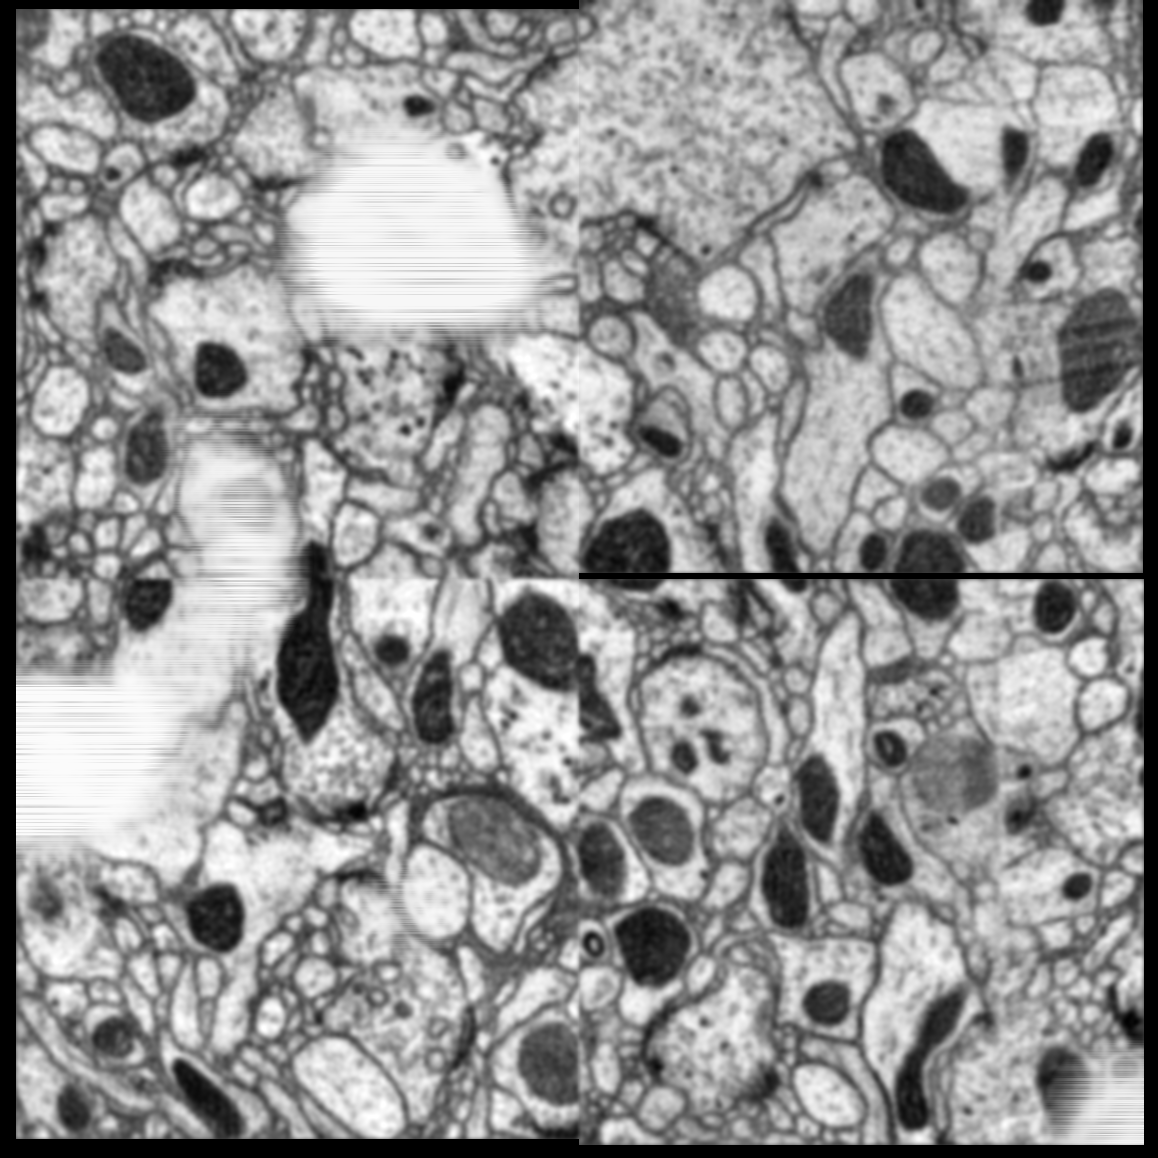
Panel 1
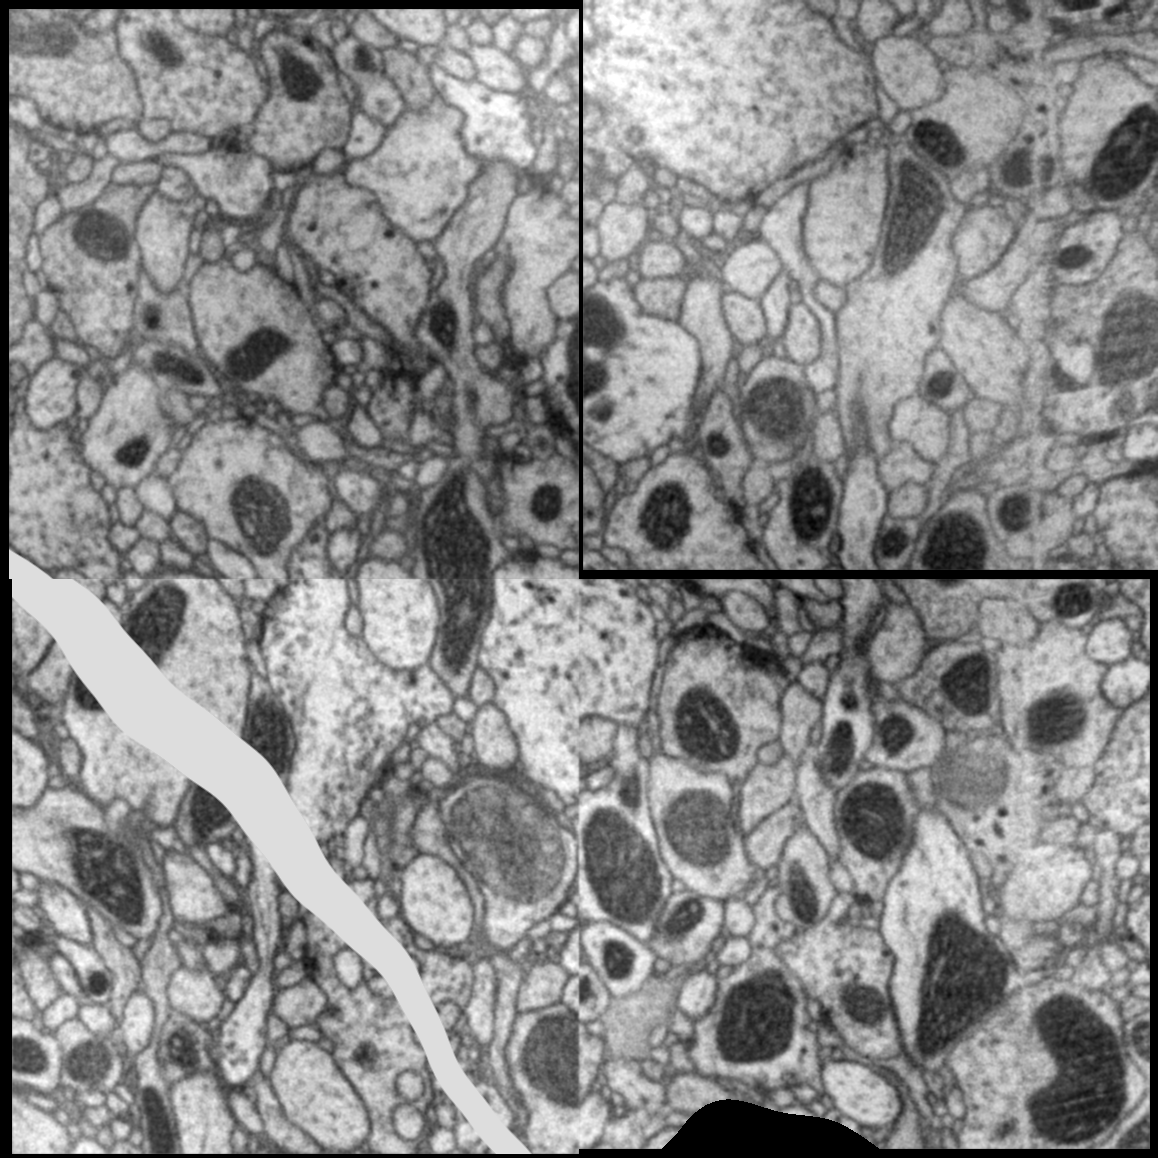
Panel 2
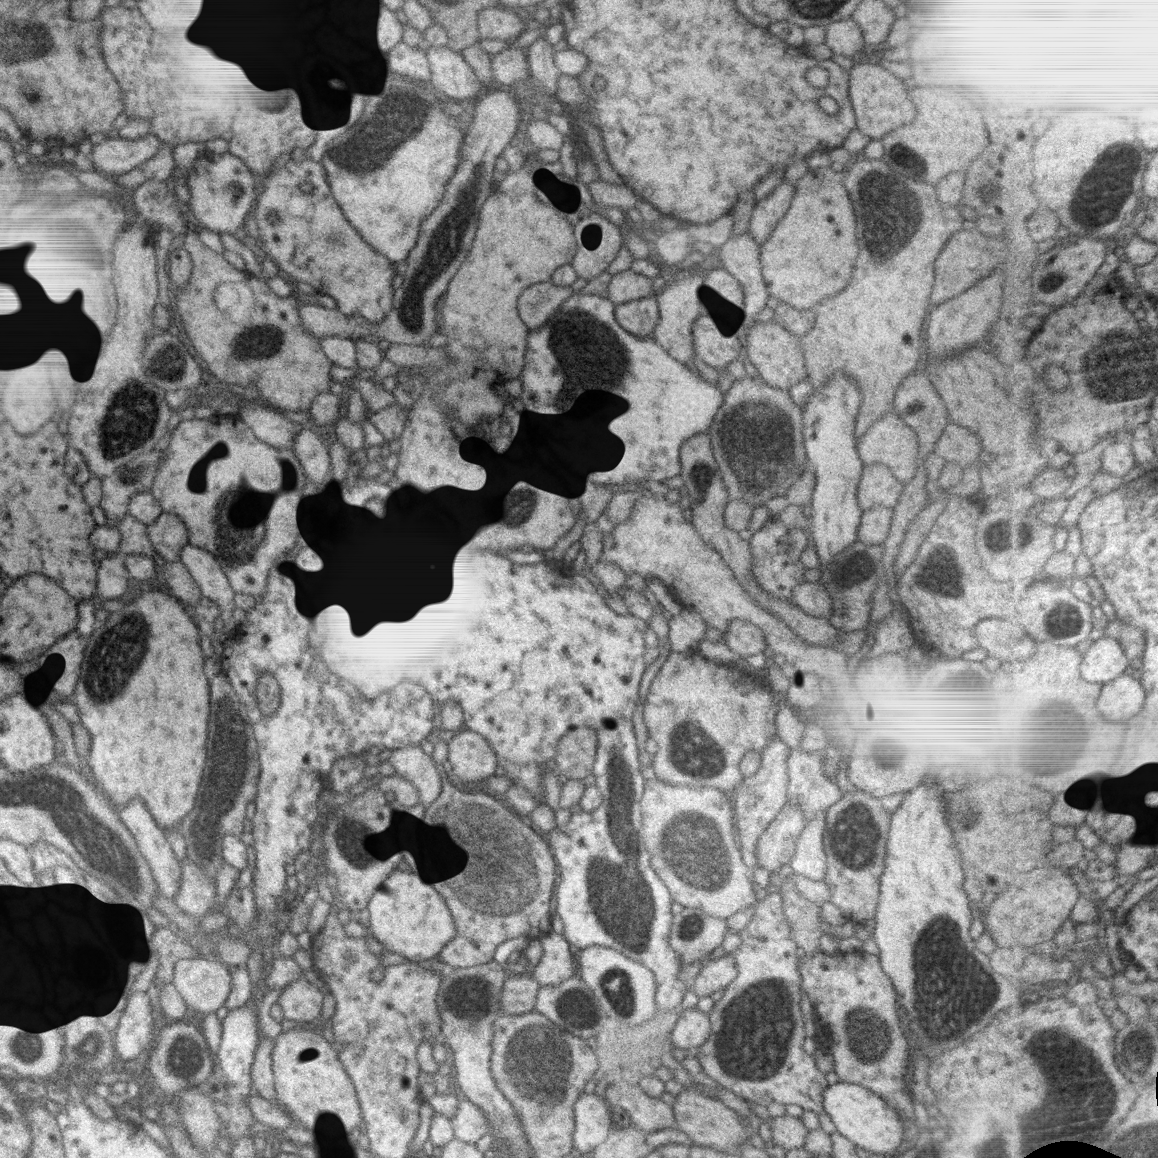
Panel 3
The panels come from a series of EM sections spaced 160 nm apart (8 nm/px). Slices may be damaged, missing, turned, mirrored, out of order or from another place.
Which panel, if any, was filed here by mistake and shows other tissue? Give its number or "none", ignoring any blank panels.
none

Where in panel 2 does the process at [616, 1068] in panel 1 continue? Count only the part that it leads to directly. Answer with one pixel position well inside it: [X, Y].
[627, 1077]

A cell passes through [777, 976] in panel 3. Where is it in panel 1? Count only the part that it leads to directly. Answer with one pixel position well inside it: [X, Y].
[719, 1048]

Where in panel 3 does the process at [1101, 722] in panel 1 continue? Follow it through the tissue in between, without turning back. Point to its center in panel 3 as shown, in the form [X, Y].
[1122, 700]

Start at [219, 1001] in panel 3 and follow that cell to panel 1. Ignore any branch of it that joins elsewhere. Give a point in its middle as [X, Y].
[209, 973]

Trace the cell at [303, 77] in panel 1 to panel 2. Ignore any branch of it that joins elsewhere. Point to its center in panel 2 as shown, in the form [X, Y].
[404, 70]

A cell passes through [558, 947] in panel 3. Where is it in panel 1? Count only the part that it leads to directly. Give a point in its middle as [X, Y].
[575, 956]

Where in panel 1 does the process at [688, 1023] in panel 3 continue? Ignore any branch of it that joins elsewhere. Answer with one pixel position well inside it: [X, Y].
[702, 972]

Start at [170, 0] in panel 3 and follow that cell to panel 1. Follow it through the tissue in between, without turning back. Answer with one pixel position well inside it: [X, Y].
[205, 47]

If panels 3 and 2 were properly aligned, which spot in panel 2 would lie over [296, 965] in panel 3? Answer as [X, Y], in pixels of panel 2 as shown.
[293, 972]

